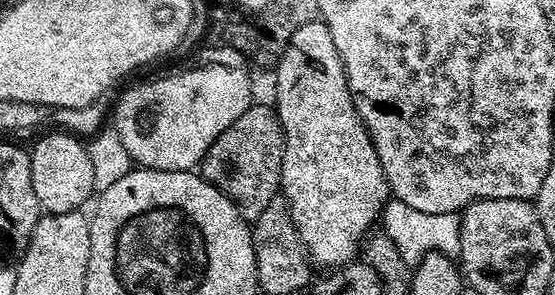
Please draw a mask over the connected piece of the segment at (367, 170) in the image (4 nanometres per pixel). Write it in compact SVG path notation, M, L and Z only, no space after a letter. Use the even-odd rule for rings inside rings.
M316 20L309 24L301 24L301 28L297 28L297 32L293 32L293 36L287 41L286 46L283 47L281 53L278 55L278 62L279 67L275 70L275 102L273 101L273 106L278 113L280 124L283 125L283 133L285 135L285 141L283 143L283 180L281 183L281 194L287 200L287 205L291 212L291 219L301 236L303 247L307 250L308 259L316 267L323 266L319 268L343 266L346 262L352 261L360 253L361 243L368 237L369 231L372 229L370 226L374 222L376 225L380 221L382 212L389 201L387 177L381 168L381 160L377 160L377 152L373 148L369 132L359 115L357 99L349 88L347 73L341 64L341 56L337 56L337 47L333 44L333 36L329 36L327 25L321 20Z

